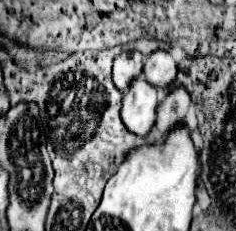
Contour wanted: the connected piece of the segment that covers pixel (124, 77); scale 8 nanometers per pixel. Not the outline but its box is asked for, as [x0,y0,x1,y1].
[113,51,145,91]

